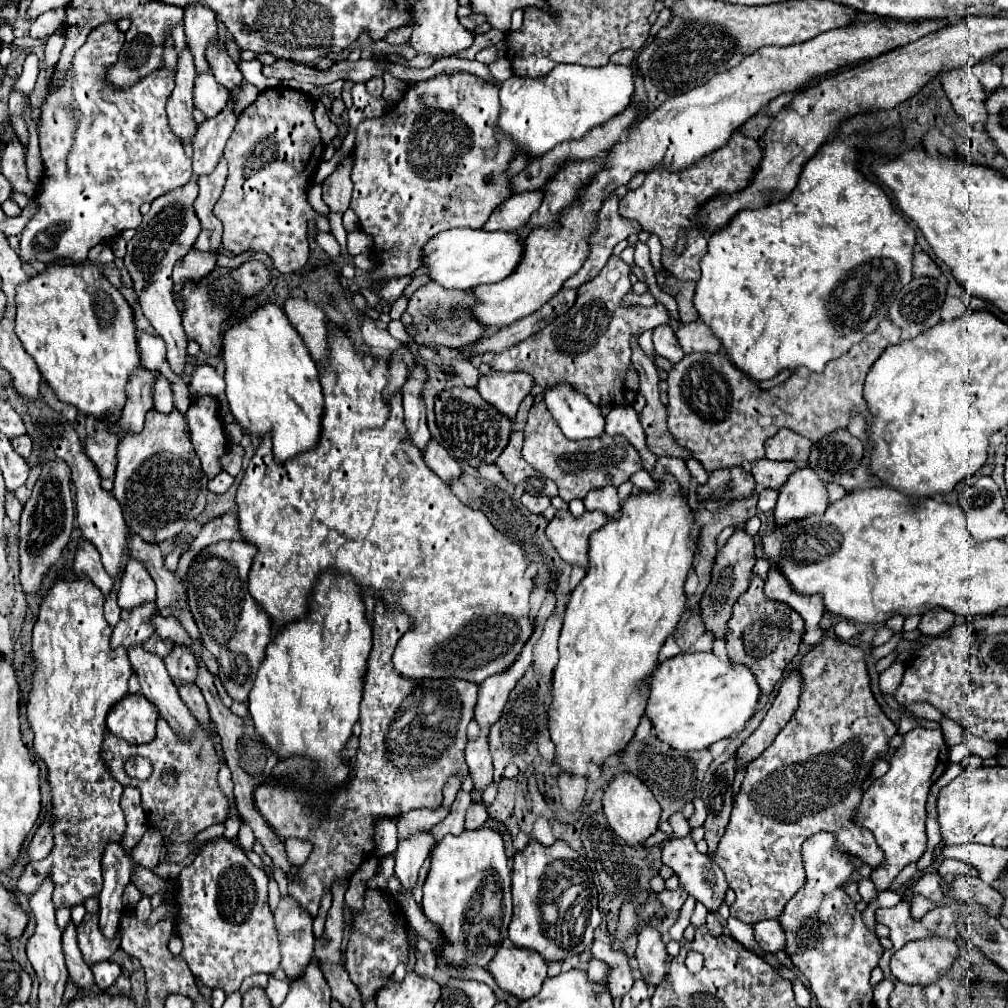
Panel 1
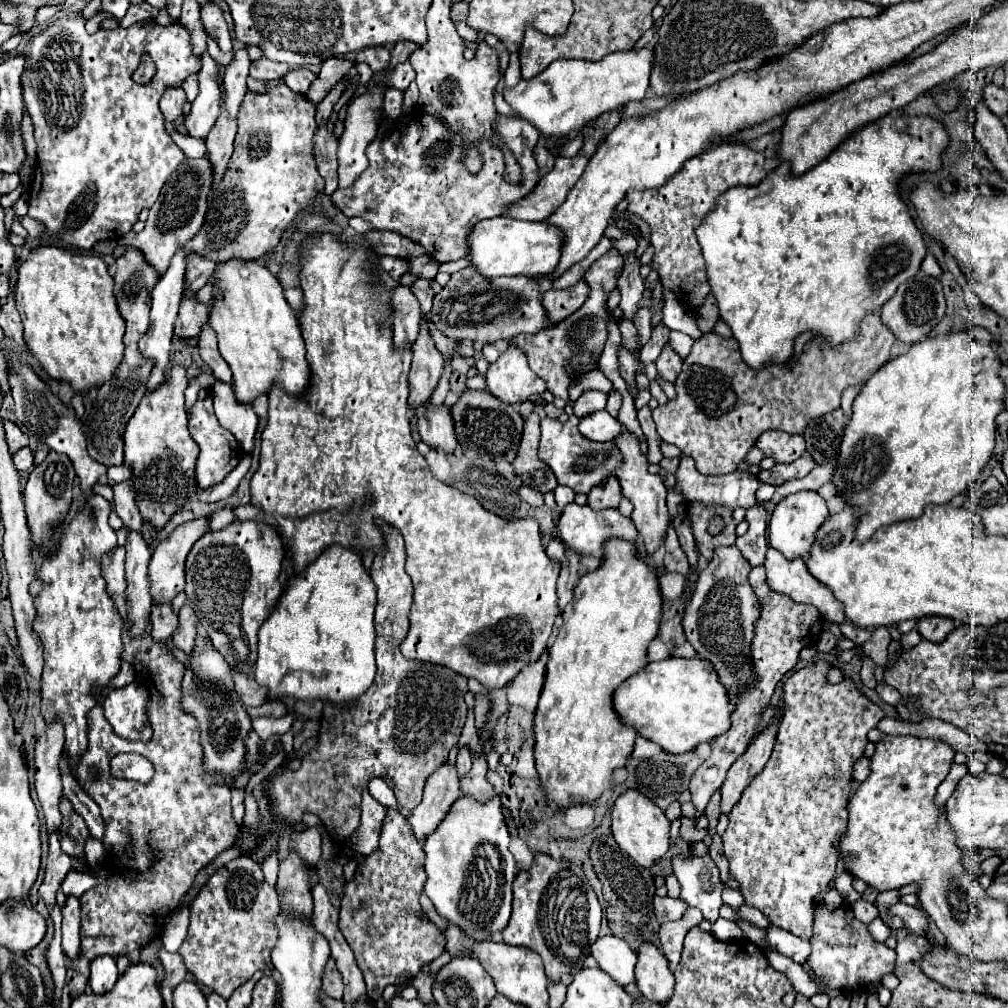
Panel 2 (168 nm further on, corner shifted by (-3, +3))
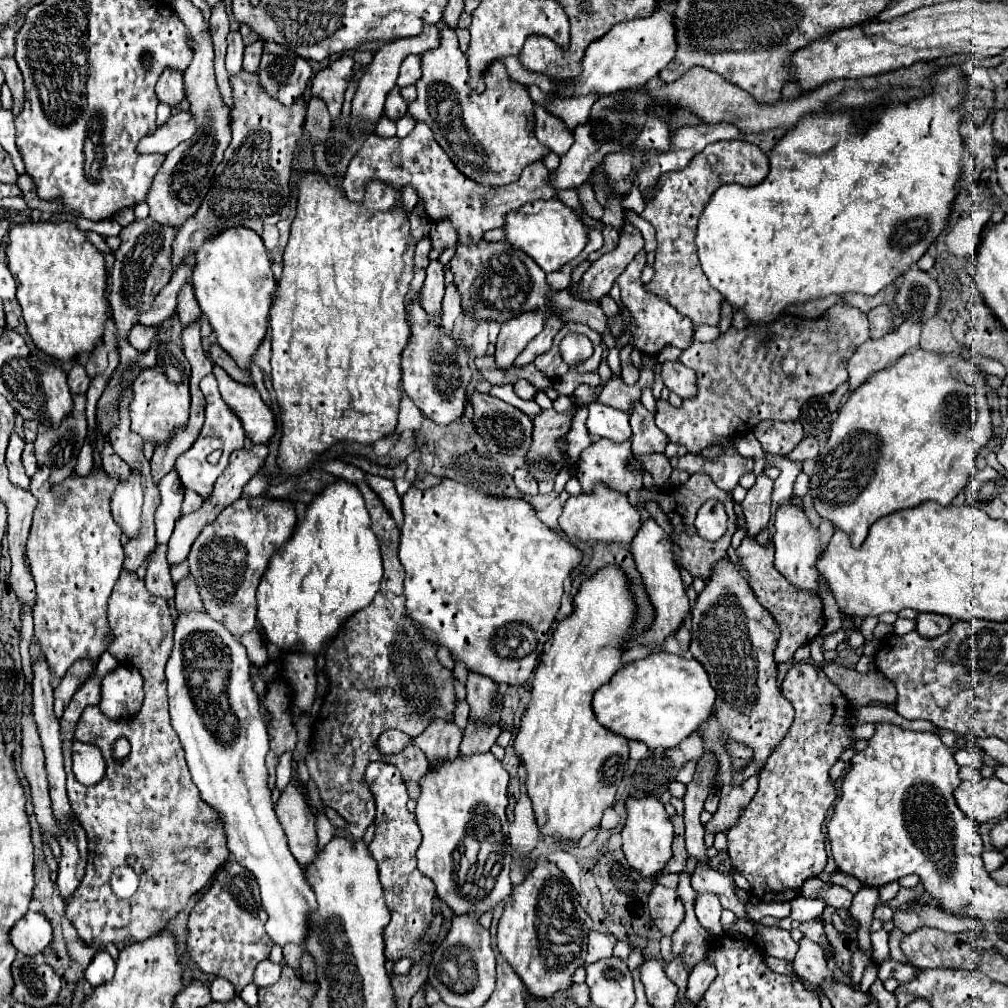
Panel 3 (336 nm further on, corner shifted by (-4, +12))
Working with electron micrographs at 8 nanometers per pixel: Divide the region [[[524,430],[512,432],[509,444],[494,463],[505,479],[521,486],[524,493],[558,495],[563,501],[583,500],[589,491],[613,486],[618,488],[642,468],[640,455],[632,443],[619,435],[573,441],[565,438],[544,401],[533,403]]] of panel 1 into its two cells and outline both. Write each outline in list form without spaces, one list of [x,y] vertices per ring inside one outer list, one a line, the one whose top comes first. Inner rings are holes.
[[[544,401],[533,403],[533,407],[530,410],[524,428],[525,439],[522,447],[522,457],[531,467],[539,471],[541,476],[555,482],[555,485],[558,487],[558,496],[563,501],[568,502],[576,498],[583,500],[587,493],[593,489],[602,489],[608,486],[618,488],[625,481],[628,481],[633,473],[642,468],[640,455],[638,455],[636,447],[633,447],[632,443],[628,443],[624,437],[603,434],[601,438],[581,441],[566,439],[565,434],[558,427],[557,421],[550,415]]]
[[[524,430],[512,432],[509,444],[494,464],[499,467],[507,481],[514,486],[521,486],[524,493],[543,494],[549,498],[555,497],[558,495],[558,487],[555,482],[541,476],[539,471],[536,471],[523,459],[524,439]]]

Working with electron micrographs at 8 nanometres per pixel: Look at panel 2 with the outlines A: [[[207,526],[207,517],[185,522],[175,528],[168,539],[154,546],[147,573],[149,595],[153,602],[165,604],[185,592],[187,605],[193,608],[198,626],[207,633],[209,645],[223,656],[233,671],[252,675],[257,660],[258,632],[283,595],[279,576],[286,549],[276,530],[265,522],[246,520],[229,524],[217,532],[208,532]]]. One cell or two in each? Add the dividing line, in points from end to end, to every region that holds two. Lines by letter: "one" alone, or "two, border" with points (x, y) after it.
A: two, border (206, 530), (191, 546), (185, 557), (185, 591)

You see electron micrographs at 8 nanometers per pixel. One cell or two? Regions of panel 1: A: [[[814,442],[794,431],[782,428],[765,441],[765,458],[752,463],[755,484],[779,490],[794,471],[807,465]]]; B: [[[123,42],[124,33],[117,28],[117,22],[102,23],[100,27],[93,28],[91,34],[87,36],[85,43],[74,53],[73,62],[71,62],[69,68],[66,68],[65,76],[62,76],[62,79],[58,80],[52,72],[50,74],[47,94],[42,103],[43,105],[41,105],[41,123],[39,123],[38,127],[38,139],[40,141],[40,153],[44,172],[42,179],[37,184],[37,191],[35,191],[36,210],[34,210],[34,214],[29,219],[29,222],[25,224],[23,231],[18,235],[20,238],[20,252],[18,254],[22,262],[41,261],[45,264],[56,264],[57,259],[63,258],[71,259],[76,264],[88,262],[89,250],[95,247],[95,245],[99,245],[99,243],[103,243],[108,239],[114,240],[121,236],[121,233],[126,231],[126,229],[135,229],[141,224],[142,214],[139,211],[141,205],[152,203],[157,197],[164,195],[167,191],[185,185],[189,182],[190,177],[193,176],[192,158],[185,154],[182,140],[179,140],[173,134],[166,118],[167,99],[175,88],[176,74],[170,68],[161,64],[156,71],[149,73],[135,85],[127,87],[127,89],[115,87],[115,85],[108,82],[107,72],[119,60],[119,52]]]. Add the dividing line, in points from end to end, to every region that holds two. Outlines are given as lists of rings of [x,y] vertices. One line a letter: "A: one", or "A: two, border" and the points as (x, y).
A: two, border (765, 458), (771, 460), (790, 460), (800, 467)
B: one

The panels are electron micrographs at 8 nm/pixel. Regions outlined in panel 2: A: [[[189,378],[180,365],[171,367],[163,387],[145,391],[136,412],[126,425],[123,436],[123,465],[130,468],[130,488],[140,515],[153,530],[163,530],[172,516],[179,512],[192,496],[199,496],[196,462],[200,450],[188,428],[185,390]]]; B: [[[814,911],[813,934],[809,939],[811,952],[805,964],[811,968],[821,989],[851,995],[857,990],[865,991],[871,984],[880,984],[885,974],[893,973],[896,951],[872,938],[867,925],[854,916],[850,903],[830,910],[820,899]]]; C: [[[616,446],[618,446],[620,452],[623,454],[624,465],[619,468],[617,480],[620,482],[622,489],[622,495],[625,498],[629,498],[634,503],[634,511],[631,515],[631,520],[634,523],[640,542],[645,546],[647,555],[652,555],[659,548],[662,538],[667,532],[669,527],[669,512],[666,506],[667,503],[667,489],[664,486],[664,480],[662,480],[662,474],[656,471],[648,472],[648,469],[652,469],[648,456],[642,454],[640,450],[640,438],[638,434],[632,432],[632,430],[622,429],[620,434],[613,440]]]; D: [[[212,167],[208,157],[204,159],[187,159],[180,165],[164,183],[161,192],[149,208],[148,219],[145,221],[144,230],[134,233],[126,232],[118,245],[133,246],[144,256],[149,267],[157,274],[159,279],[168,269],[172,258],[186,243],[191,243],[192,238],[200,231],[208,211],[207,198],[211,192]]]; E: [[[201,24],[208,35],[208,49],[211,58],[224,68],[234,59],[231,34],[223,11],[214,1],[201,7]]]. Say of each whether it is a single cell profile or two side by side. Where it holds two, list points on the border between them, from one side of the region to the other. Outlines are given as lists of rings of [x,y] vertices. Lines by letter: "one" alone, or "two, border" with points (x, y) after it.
A: one
B: one
C: one
D: one
E: two, border (208, 36), (223, 51), (232, 50)

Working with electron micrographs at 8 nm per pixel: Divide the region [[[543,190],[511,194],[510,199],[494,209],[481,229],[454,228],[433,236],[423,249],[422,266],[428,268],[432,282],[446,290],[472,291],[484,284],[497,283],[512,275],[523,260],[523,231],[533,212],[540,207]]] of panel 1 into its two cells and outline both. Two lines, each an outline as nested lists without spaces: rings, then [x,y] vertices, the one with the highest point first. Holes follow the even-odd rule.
[[[543,190],[511,194],[510,199],[494,209],[485,223],[485,231],[523,232],[533,212],[540,207]]]
[[[454,228],[438,233],[426,243],[422,266],[428,268],[431,281],[446,290],[470,292],[479,285],[497,283],[512,275],[523,260],[524,252],[525,240],[521,232]]]

